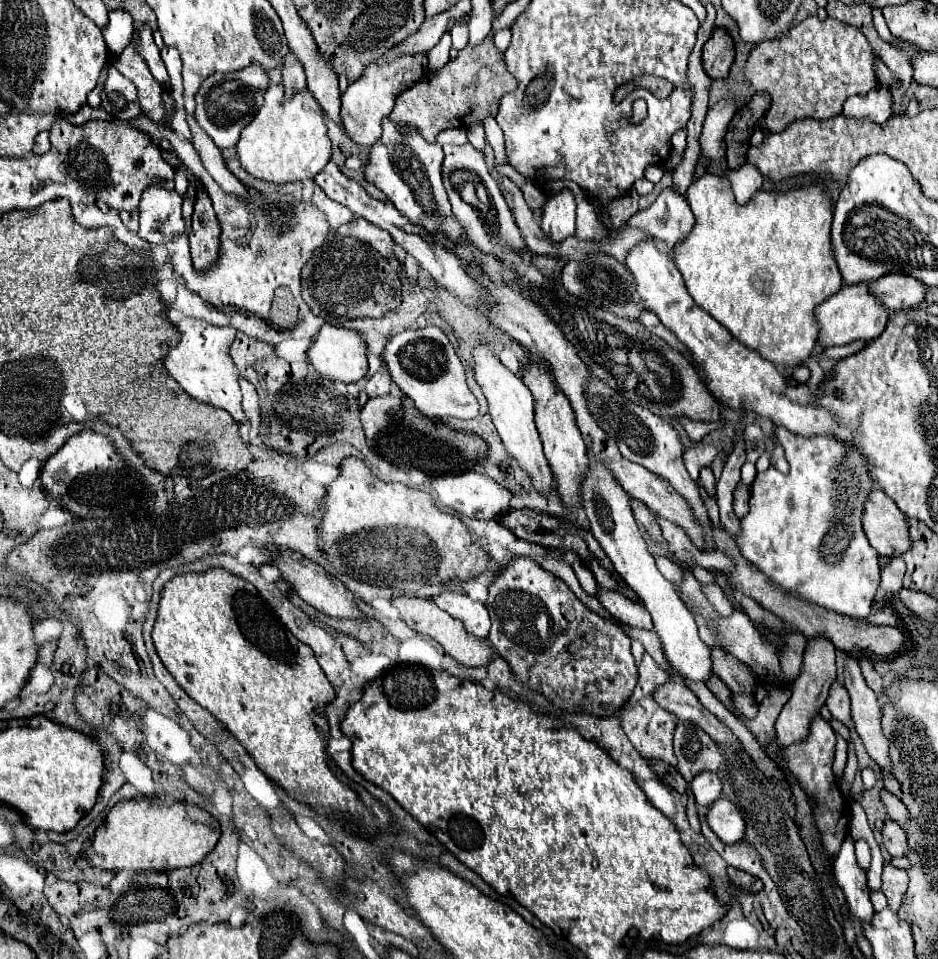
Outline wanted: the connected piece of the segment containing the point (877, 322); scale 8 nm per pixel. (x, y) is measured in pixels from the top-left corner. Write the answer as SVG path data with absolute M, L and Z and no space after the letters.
M866 283L842 287L836 295L826 299L814 309L814 319L818 325L818 345L822 349L834 345L850 345L854 341L872 341L882 335L888 321L888 311L870 295Z

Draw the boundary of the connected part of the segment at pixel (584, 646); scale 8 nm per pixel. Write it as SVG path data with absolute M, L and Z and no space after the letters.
M514 557L498 571L490 585L486 609L490 611L492 619L488 641L510 665L512 675L526 683L532 691L544 695L560 711L610 717L616 715L626 705L626 701L630 701L638 673L630 653L628 635L624 635L624 631L618 629L612 621L592 613L562 579L556 579L552 573L544 571L530 557Z

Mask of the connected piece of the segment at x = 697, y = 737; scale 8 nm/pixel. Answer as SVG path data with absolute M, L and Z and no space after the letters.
M678 721L674 733L674 753L678 757L678 771L690 783L702 771L718 773L724 767L720 747L706 737L706 733L688 721Z

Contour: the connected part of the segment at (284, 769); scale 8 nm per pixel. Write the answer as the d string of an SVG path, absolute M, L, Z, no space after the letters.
M214 567L200 573L184 573L170 579L158 603L158 617L152 641L164 667L178 685L204 709L208 709L248 751L254 763L280 787L298 801L308 803L318 813L342 811L350 819L360 821L366 829L354 829L356 835L388 829L390 813L364 787L350 781L328 757L326 741L330 737L322 707L334 699L334 689L320 669L310 647L302 645L274 617L272 609L258 595L258 589L246 579Z

